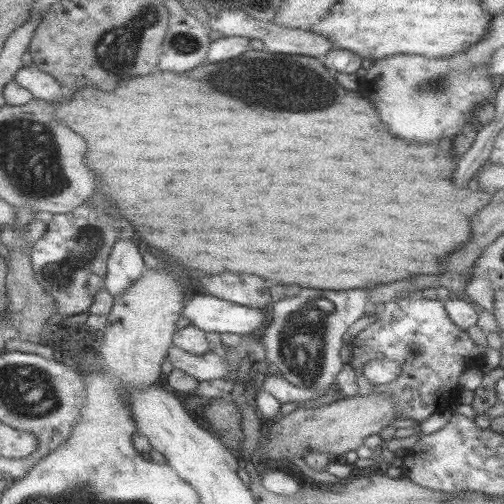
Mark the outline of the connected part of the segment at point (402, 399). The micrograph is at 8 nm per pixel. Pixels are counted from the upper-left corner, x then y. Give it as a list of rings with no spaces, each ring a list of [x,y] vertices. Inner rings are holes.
[[[413,291],[396,301],[375,306],[378,319],[351,341],[354,347],[349,363],[357,375],[359,394],[390,394],[400,402],[401,418],[413,418],[418,423],[431,414],[450,410],[459,402],[459,377],[468,368],[481,367],[485,354],[470,334],[449,318],[443,301],[439,298],[430,300],[422,291]],[[373,359],[399,361],[403,365],[401,376],[389,384],[368,386],[364,364]]]

